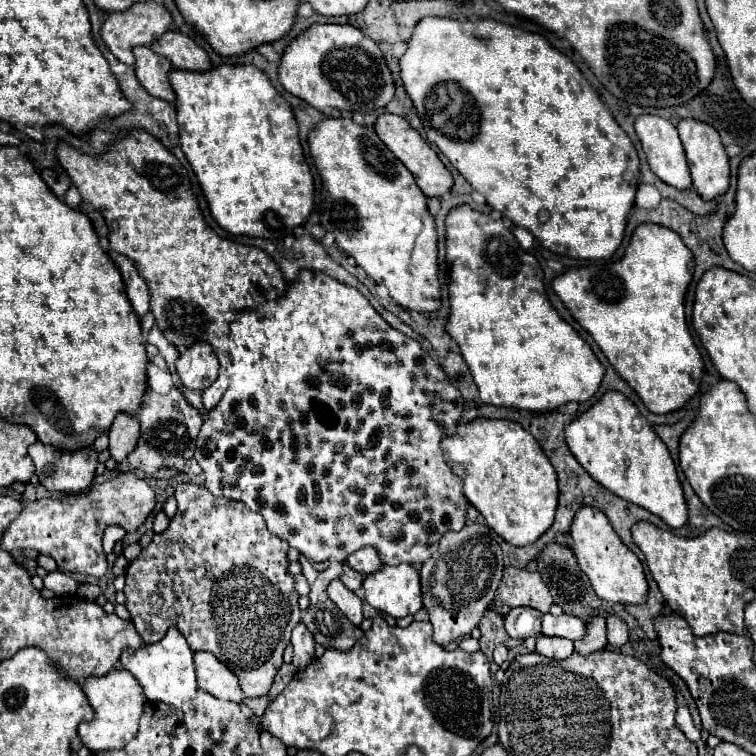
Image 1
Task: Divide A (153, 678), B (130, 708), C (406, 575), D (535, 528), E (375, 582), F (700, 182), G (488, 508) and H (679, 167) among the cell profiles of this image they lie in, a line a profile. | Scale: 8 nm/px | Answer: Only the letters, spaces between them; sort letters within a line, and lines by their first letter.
A
B
C E
D G
F
H

